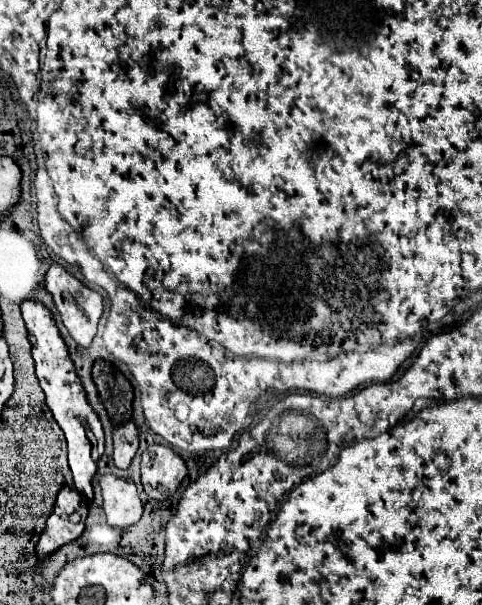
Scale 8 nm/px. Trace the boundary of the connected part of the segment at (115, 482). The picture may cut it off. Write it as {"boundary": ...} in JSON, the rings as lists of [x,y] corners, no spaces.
{"boundary":[[[113,473],[99,477],[103,509],[111,527],[129,527],[141,519],[143,503],[133,479],[121,479]]]}

